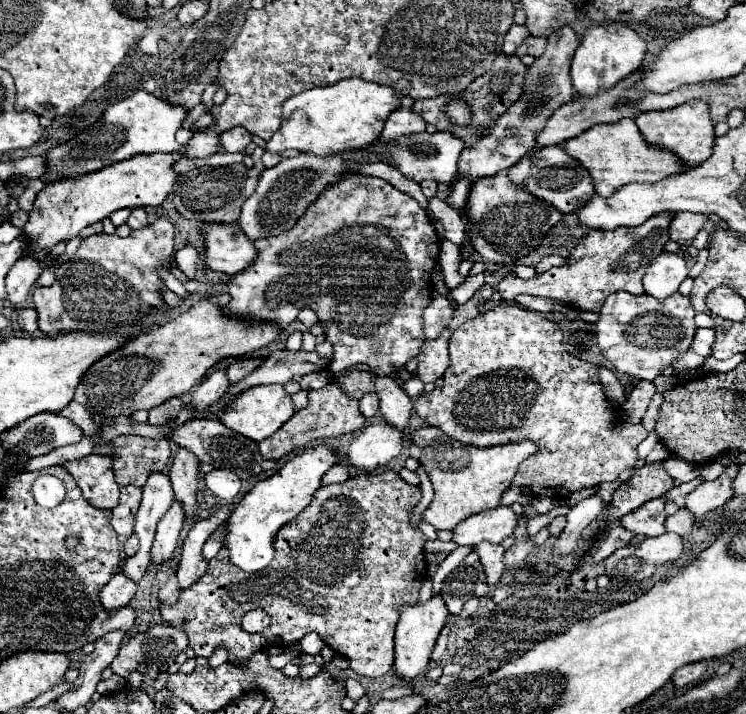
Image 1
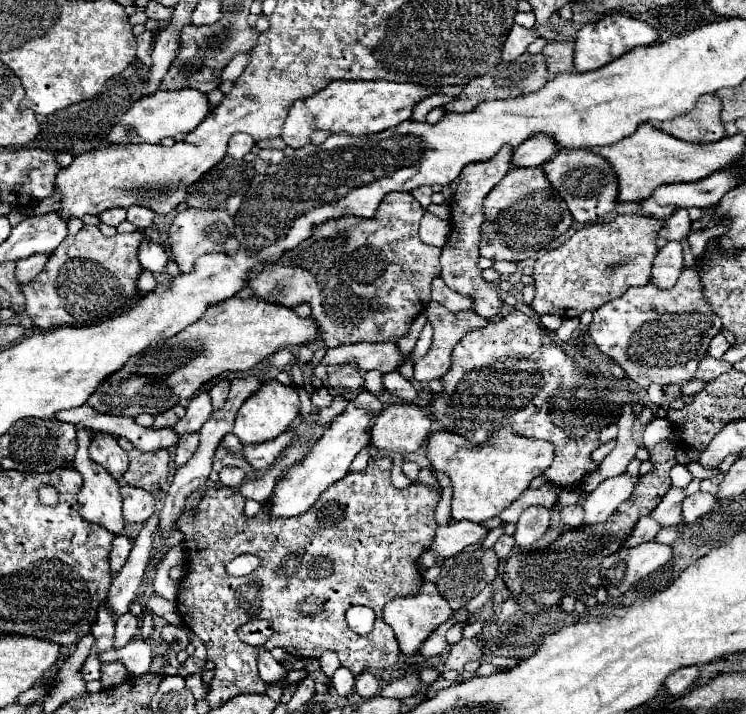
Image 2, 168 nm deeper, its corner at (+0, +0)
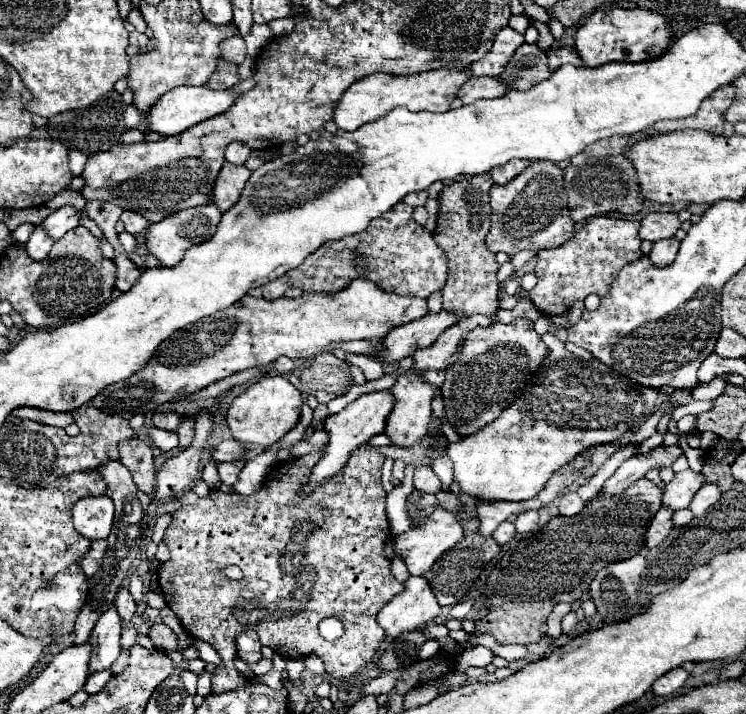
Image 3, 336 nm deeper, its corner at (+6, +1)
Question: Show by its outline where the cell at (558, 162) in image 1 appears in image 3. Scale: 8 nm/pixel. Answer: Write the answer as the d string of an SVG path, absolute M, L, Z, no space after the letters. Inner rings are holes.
M637 132L633 136L613 136L591 144L571 158L571 166L565 168L565 190L569 192L569 212L573 222L583 222L601 214L639 214L643 210L643 200L637 192L637 172L623 156L637 140L643 138L645 132Z

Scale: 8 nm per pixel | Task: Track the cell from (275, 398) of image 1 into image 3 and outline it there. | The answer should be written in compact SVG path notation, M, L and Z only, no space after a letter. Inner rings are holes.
M267 376L239 394L227 410L227 426L237 442L271 446L299 424L303 394L285 376Z

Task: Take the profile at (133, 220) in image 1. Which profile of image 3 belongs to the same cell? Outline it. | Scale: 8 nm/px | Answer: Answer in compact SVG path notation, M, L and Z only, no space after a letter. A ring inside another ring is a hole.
M125 210L125 212L121 214L121 222L125 224L125 232L129 232L129 234L141 234L141 232L145 232L147 226L149 226L149 222L147 222L141 214L129 212L129 210Z

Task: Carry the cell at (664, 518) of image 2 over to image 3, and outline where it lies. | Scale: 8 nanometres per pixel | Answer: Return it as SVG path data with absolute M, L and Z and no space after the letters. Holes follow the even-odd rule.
M683 470L675 474L675 478L667 484L663 492L663 504L671 506L673 510L687 508L695 496L695 492L705 484L705 476L701 472Z

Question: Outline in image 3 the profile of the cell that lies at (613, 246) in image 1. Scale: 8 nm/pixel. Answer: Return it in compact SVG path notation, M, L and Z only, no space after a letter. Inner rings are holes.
M595 216L589 218L575 236L559 248L541 250L537 254L535 276L539 278L537 286L529 292L529 300L539 308L543 314L565 314L577 300L587 298L589 294L605 296L617 272L641 258L641 238L637 234L639 222L613 218L613 216Z

